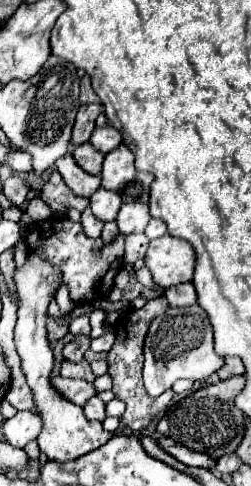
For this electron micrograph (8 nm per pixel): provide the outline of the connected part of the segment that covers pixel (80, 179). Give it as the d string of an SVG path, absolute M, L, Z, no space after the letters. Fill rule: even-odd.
M66 154L64 158L60 158L56 162L56 170L62 174L66 186L76 194L76 196L84 196L90 198L94 194L96 188L100 188L100 176L92 176L88 172L84 172L72 158L72 154Z

